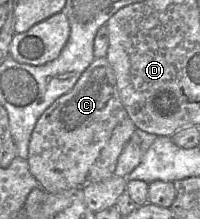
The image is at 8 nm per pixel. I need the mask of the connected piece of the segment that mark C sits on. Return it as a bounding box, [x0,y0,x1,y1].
[29,57,128,193]

